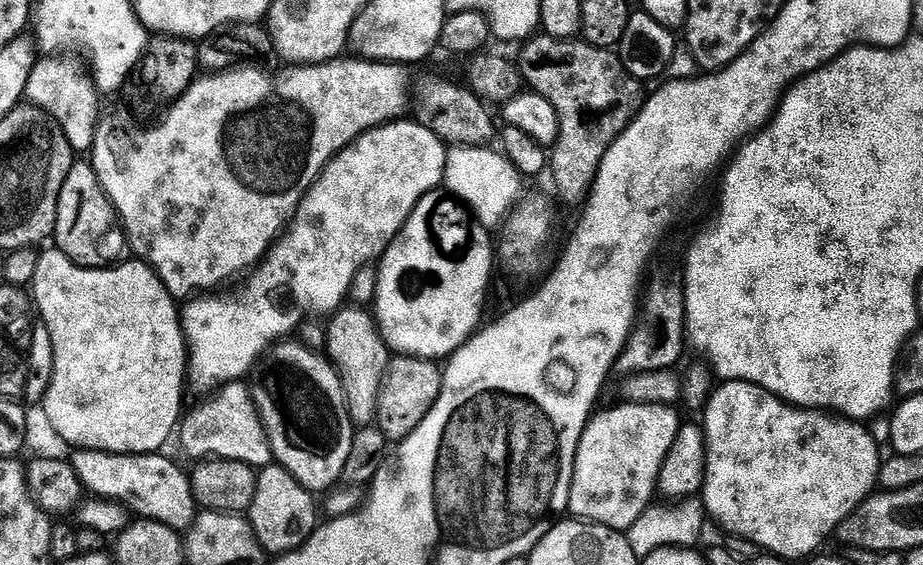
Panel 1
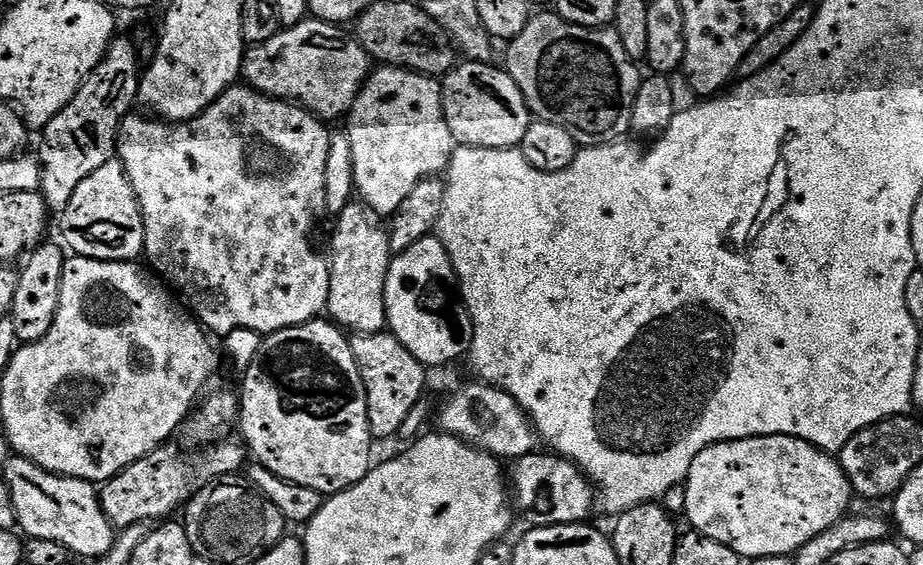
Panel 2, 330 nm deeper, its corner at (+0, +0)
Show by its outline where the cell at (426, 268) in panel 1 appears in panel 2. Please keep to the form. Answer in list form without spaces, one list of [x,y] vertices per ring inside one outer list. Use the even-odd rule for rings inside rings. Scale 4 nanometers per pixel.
[[[438,238],[414,242],[389,263],[384,301],[392,335],[416,350],[425,344],[429,358],[437,360],[437,365],[451,365],[451,360],[471,349],[472,319],[460,298],[452,260]]]

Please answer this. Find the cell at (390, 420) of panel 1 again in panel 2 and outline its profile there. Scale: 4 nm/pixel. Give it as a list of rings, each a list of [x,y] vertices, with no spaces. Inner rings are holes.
[[[391,331],[375,332],[369,336],[356,334],[351,337],[351,342],[366,390],[368,421],[373,437],[377,441],[393,438],[407,415],[421,403],[420,395],[426,389],[426,368],[420,365],[416,357],[419,355]]]

